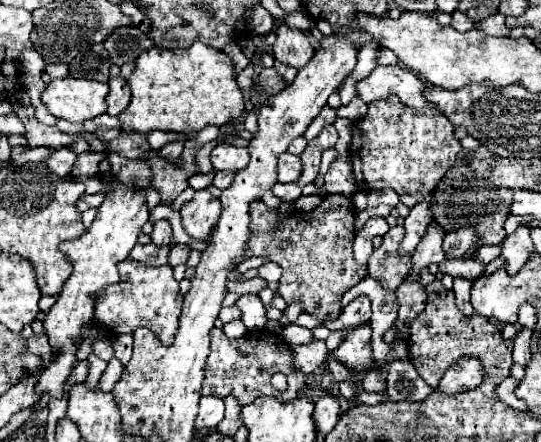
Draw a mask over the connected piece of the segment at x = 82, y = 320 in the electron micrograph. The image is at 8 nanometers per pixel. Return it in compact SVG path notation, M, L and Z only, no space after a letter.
M103 174L101 182L111 186L111 192L107 192L109 194L107 200L103 200L103 204L99 206L99 214L93 220L91 228L81 238L63 242L59 246L61 252L65 252L69 256L69 260L73 264L73 274L69 276L67 284L63 286L63 292L59 294L57 302L53 304L53 308L47 312L47 316L43 320L47 336L49 336L49 344L53 346L53 352L55 352L55 358L45 370L41 370L39 382L37 382L37 392L39 394L49 392L53 398L63 396L63 384L71 376L71 372L77 364L77 356L75 356L77 348L73 344L73 338L81 336L81 326L91 322L91 318L93 318L95 300L89 294L99 292L105 286L119 282L117 264L129 256L129 252L137 244L137 236L141 234L143 224L149 220L149 208L147 208L147 200L143 196L143 188L121 184L115 174Z

